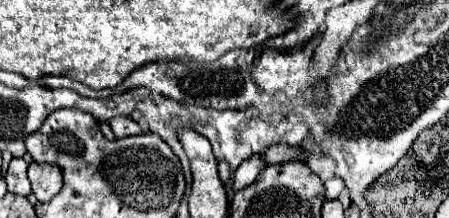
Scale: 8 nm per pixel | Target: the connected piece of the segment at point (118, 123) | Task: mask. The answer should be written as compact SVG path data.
M115 117L109 121L111 131L115 133L115 137L131 137L131 135L139 135L141 127L131 119L131 117Z

